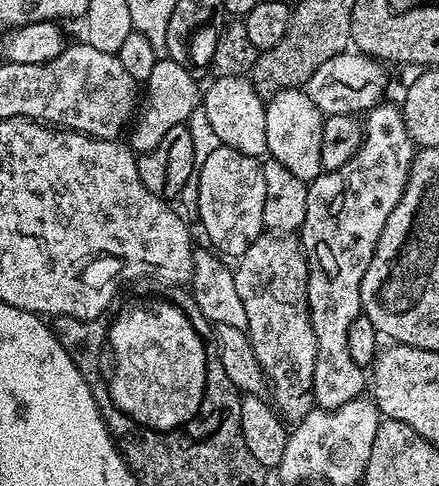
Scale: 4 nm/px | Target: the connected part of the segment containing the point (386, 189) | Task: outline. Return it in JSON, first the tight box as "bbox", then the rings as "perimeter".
{"bbox":[301,102,417,410],"perimeter":[[[380,102],[370,109],[369,115],[366,117],[368,120],[365,120],[363,147],[357,150],[357,154],[353,154],[353,158],[349,158],[349,162],[345,162],[345,166],[332,172],[325,170],[317,179],[310,181],[307,185],[307,213],[301,229],[301,243],[307,254],[307,305],[311,308],[311,325],[313,326],[313,334],[317,338],[317,362],[313,366],[313,394],[315,395],[315,403],[320,409],[334,410],[345,406],[346,403],[360,399],[369,384],[369,376],[364,365],[353,362],[353,354],[349,354],[349,346],[347,345],[349,326],[353,326],[355,319],[361,315],[359,306],[361,302],[361,278],[365,278],[365,270],[369,270],[369,262],[375,253],[375,244],[381,238],[381,230],[385,230],[385,222],[389,218],[389,214],[393,214],[393,206],[399,204],[403,187],[407,185],[407,176],[411,172],[411,164],[417,155],[417,145],[409,138],[409,130],[405,130],[402,111],[396,105],[394,108],[393,105],[387,103]]]}

